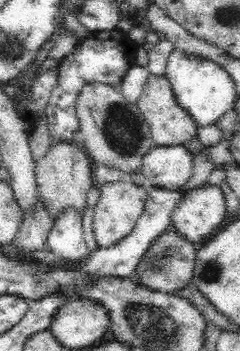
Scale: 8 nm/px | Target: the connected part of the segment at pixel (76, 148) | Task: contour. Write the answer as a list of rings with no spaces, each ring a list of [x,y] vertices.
[[[75,140],[53,141],[43,158],[34,162],[37,191],[42,206],[48,211],[53,223],[65,211],[76,211],[79,215],[87,209],[87,191],[94,182],[91,160],[85,155],[83,147]]]

